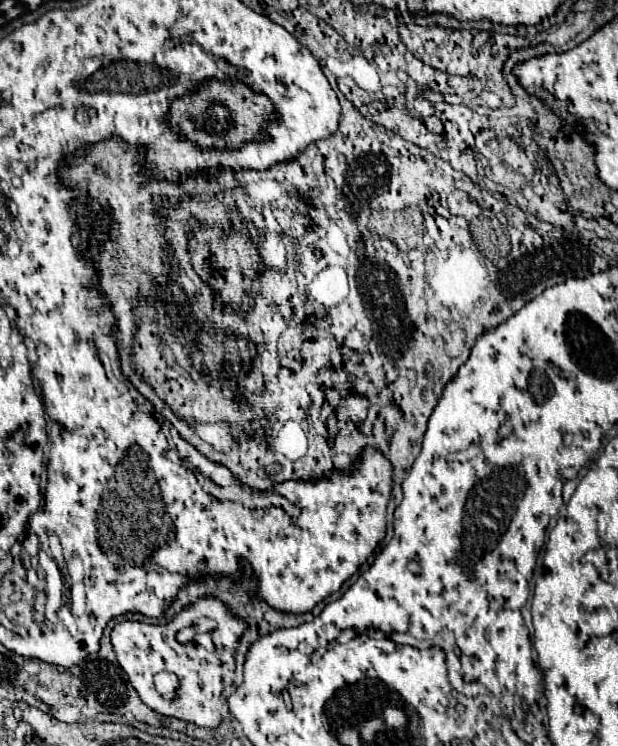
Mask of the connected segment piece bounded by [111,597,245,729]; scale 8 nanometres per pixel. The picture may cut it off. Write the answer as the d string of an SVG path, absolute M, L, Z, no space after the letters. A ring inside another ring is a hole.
M205 597L175 615L171 623L150 625L138 621L123 621L111 631L111 643L119 665L129 675L131 685L145 705L165 717L177 717L199 727L213 729L221 723L219 697L223 689L233 683L235 649L243 629L245 623L231 617L221 601ZM207 619L211 621L211 627L199 627L199 623ZM163 671L175 673L179 679L175 699L161 697L153 685L153 677Z

